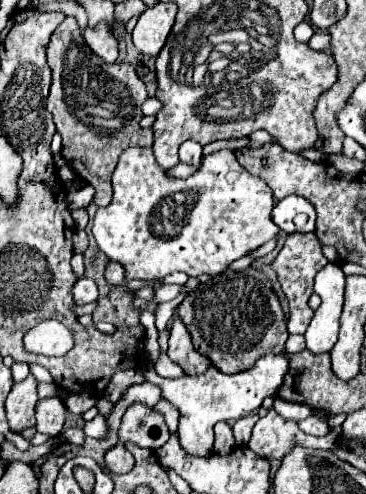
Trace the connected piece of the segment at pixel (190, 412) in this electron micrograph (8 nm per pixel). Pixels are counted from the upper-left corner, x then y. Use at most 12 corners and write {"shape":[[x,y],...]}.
{"shape":[[266,354],[230,376],[143,373],[180,410],[180,446],[212,452],[214,424],[274,398],[290,362]]}

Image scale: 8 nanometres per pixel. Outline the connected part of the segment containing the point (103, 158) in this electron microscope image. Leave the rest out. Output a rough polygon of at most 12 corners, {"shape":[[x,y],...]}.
{"shape":[[74,16],[52,34],[48,110],[62,156],[112,202],[120,152],[152,146],[146,86]]}

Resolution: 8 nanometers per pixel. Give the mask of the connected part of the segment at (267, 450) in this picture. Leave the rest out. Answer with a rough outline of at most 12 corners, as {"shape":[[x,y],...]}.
{"shape":[[270,410],[248,448],[276,462],[294,446],[332,450],[340,436],[308,436]]}

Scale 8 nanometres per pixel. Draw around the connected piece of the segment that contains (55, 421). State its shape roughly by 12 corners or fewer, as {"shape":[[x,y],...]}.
{"shape":[[60,398],[40,400],[36,430],[58,436],[66,408]]}

